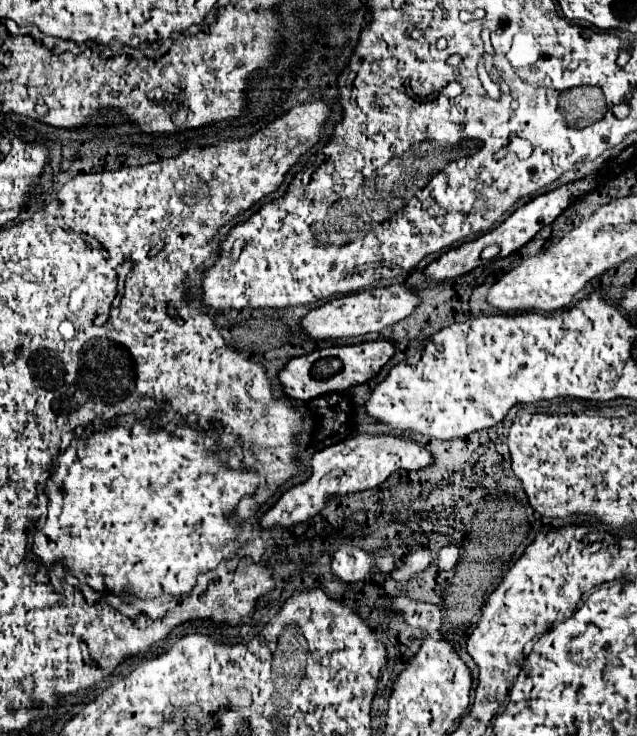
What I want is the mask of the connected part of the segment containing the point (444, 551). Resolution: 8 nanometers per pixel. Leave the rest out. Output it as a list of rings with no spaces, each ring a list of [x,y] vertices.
[[[452,544],[450,546],[442,546],[440,552],[438,552],[436,566],[438,568],[444,568],[444,570],[450,570],[450,568],[454,568],[456,560],[458,560],[458,548],[452,546]]]

